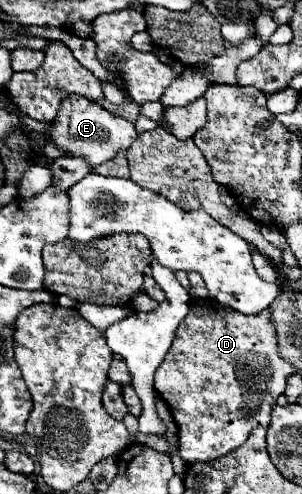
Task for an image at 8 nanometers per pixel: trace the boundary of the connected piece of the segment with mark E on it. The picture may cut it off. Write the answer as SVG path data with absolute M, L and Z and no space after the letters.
M68 96L68 100L60 104L60 120L56 120L56 124L50 124L50 140L74 156L84 156L88 162L92 162L92 166L112 160L120 150L126 150L136 140L136 136L138 134L132 122L112 116L100 104L92 104L82 96Z

